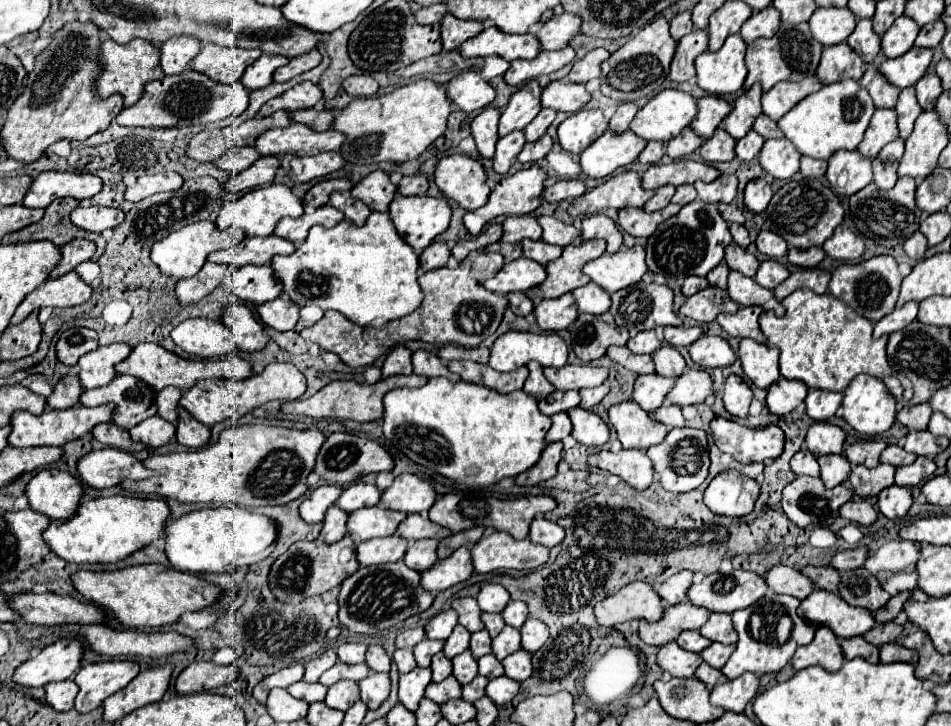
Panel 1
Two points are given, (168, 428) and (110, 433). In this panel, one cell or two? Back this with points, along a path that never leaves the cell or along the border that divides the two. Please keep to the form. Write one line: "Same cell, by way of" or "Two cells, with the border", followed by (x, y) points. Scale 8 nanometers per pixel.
Two cells, with the border (129, 430), (131, 439), (134, 442), (143, 442), (146, 445), (146, 448)

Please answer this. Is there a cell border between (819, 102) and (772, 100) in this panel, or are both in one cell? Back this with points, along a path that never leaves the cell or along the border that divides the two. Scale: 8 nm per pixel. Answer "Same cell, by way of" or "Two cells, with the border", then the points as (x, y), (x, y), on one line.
Two cells, with the border (778, 122), (781, 120), (781, 117), (786, 116), (792, 108), (795, 108), (799, 101), (811, 96), (811, 93), (819, 92), (823, 85)

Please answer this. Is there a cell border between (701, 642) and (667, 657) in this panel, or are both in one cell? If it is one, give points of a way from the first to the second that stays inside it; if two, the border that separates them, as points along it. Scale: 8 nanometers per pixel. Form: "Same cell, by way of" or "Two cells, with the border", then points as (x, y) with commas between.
Two cells, with the border (675, 642), (677, 645), (679, 645), (681, 649), (686, 649), (688, 652), (699, 654)

